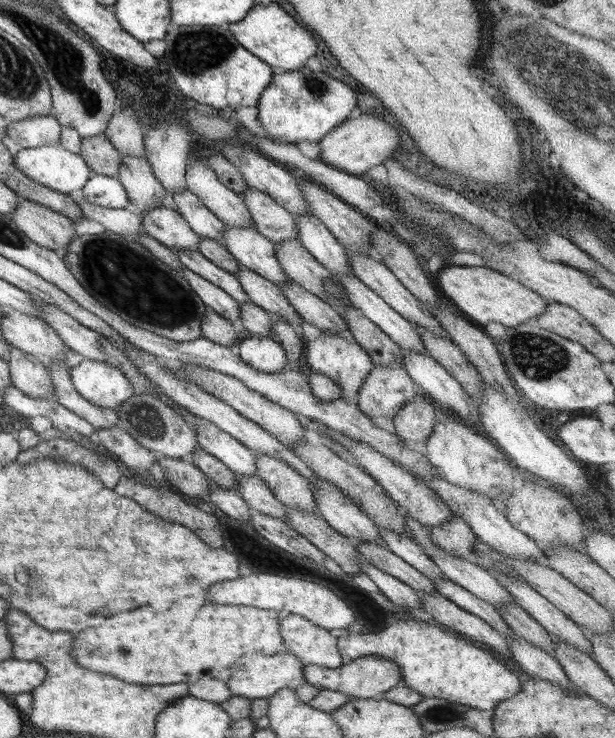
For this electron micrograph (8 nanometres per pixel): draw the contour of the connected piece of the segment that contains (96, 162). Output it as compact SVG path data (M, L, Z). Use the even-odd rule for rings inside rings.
M105 133L81 139L80 155L92 171L109 178L118 176L122 156Z

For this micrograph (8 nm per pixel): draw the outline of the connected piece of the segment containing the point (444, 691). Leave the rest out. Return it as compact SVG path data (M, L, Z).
M417 618L414 619L414 622L400 620L400 622L388 626L382 632L374 632L374 634L366 634L366 636L364 634L346 634L346 636L337 639L343 664L370 655L380 655L397 664L399 669L402 670L402 680L412 691L418 692L420 696L440 698L474 709L494 709L498 703L513 698L522 691L522 682L525 679L525 677L514 672L506 662L492 651L488 651L488 648L470 641L440 624L435 626Z

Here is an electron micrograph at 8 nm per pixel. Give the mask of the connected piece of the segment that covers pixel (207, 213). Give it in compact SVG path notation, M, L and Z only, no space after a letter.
M187 189L173 194L176 211L188 222L188 225L204 239L222 242L221 232L224 224L202 202Z

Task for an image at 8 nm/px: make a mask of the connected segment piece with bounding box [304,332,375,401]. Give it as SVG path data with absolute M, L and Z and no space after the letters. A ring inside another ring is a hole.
M322 332L318 338L314 338L314 340L305 338L304 341L306 344L306 362L308 362L311 372L326 375L334 383L338 383L342 387L340 397L346 399L346 401L349 401L349 396L353 394L358 396L358 391L360 391L360 386L364 383L366 375L375 365L370 355L358 343L349 342L341 334Z

